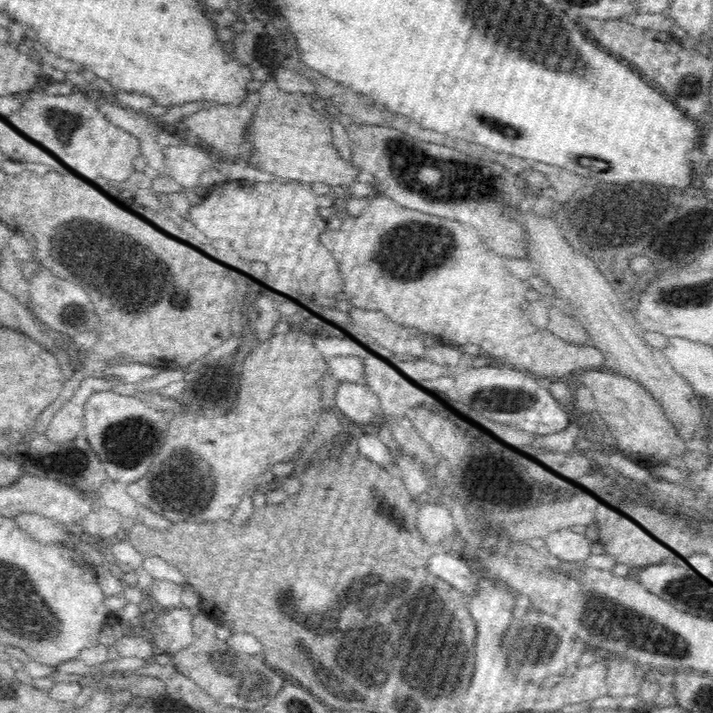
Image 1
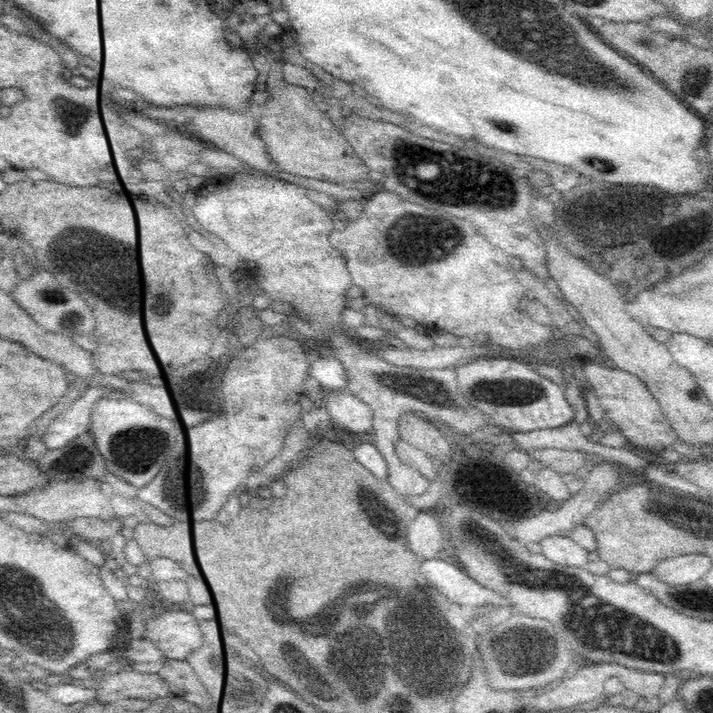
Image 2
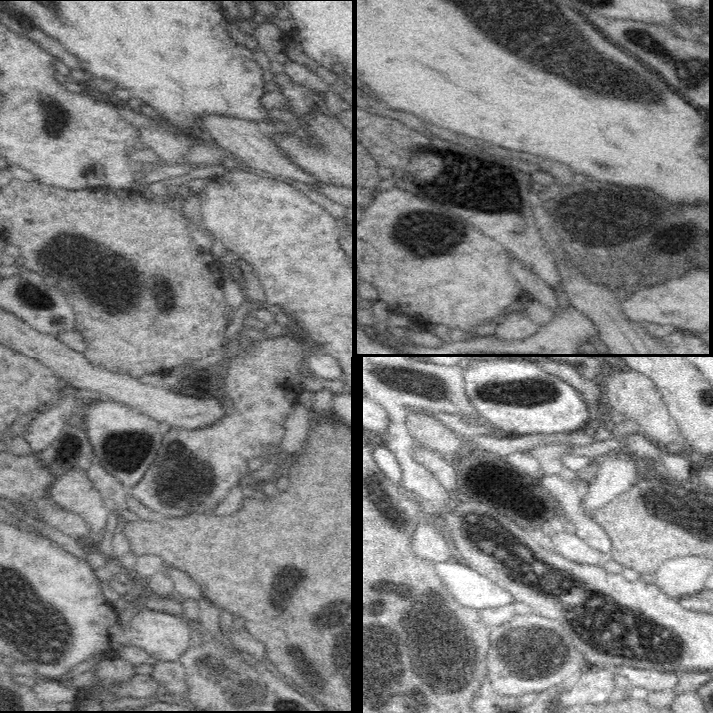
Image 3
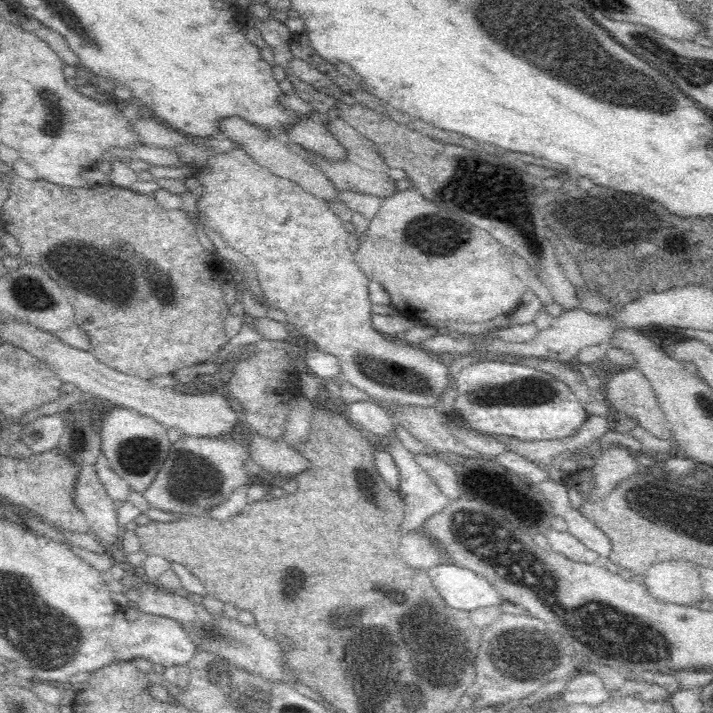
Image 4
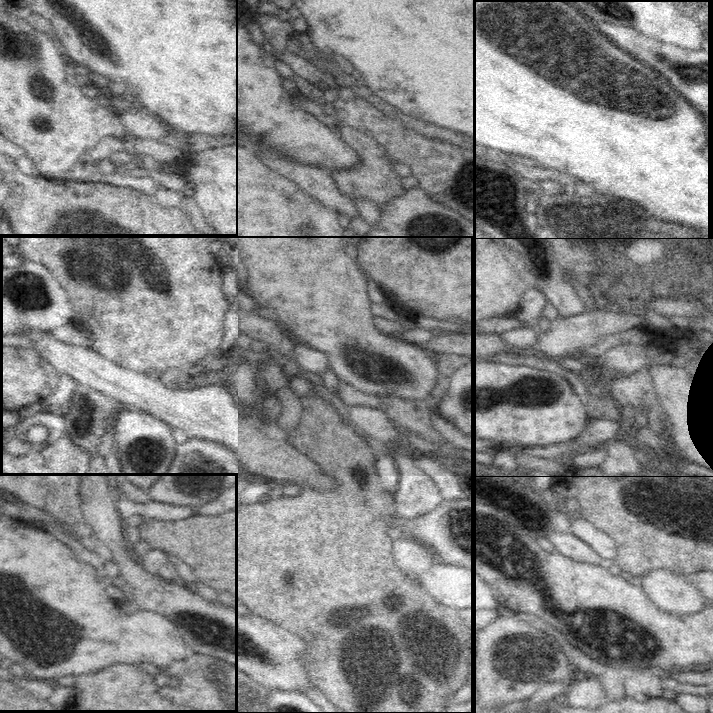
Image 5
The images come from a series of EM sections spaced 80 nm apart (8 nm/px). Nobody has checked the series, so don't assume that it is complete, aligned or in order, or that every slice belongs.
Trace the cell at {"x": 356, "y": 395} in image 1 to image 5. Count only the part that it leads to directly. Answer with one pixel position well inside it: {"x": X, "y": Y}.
{"x": 372, "y": 422}

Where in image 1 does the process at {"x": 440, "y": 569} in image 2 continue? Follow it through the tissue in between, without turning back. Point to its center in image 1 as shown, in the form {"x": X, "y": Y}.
{"x": 451, "y": 569}

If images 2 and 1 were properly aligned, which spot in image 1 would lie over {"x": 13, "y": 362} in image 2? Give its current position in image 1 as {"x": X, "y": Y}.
{"x": 12, "y": 357}

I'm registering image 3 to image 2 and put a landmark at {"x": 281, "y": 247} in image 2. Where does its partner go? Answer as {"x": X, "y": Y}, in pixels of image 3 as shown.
{"x": 284, "y": 247}

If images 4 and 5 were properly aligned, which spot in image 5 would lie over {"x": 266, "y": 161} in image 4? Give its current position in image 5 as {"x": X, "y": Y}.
{"x": 263, "y": 159}

